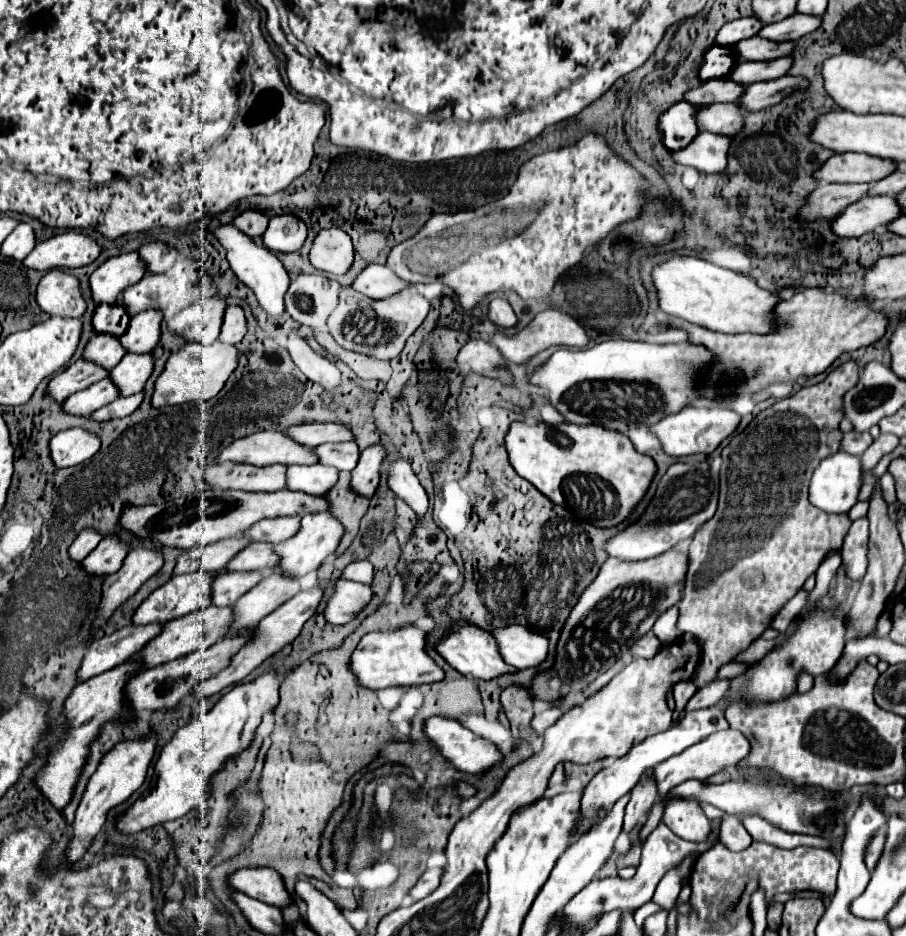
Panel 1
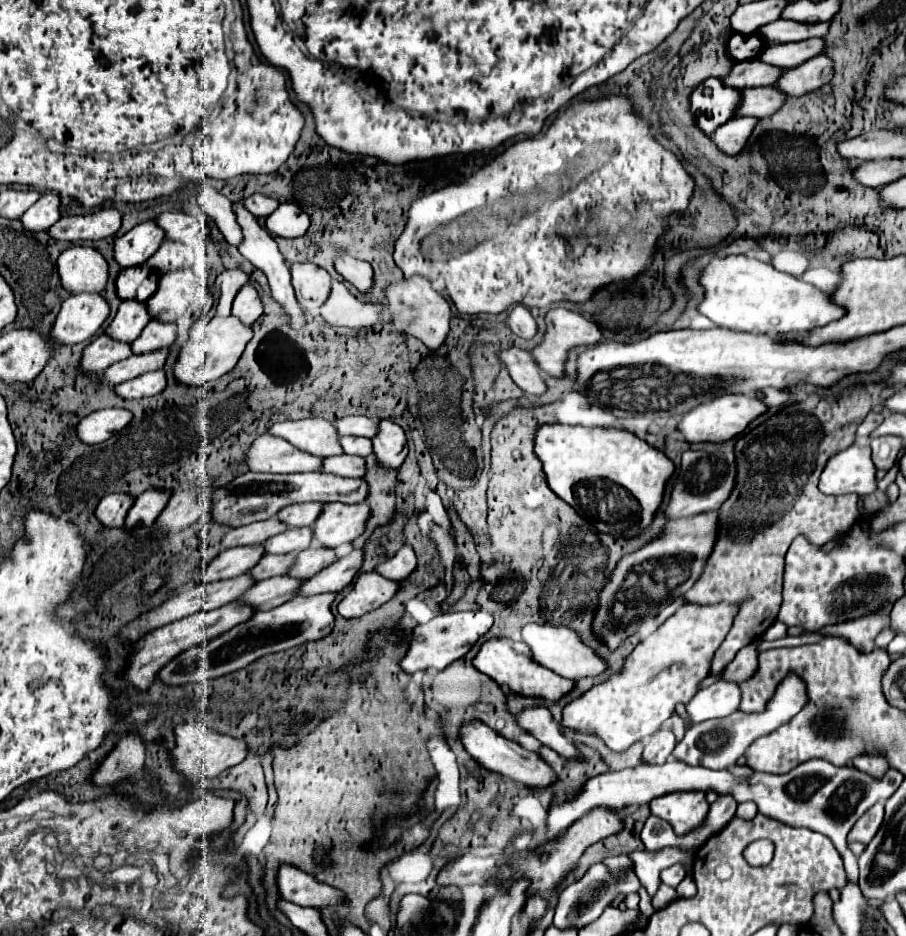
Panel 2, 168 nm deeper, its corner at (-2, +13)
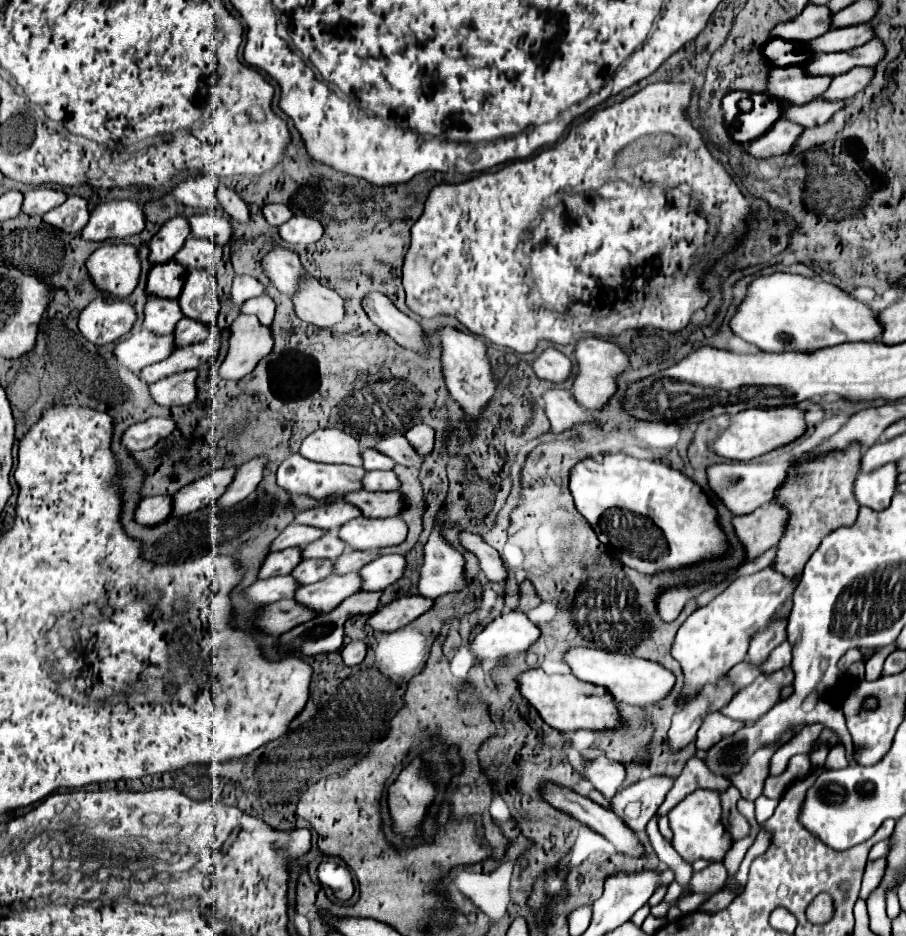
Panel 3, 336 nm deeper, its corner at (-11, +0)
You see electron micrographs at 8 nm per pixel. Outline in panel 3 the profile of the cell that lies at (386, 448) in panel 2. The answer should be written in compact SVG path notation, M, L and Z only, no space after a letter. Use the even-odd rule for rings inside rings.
M416 424L404 436L416 448L416 452L420 452L420 456L428 456L432 452L432 446L434 446L434 430L430 426Z

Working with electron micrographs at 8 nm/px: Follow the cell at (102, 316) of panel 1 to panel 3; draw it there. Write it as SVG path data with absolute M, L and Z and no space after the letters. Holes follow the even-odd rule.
M158 264L148 274L146 292L150 296L160 296L166 300L176 300L180 296L182 284L184 284L186 270L180 264Z

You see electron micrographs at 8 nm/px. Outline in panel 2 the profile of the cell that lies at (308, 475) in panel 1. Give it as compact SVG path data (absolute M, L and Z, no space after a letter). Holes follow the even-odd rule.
M337 455L337 457L327 457L323 463L323 473L333 473L341 477L363 477L367 467L363 457L355 455Z

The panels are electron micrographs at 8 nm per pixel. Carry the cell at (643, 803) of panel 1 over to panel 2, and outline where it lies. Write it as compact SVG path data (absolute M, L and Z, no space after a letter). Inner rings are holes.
M663 727L647 739L643 757L651 765L661 765L667 761L667 757L673 753L673 749L675 749L675 735L669 727Z

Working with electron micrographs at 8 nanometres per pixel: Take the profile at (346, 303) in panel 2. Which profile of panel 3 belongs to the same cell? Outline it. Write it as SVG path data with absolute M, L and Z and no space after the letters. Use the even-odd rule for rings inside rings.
M306 280L304 290L300 290L296 296L292 296L296 314L314 326L330 328L346 318L346 308L342 296L338 296L336 290L322 286L316 280Z

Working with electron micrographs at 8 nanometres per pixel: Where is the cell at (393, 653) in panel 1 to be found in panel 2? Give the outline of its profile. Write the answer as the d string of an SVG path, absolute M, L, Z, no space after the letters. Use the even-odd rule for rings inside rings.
M479 609L479 611L451 611L451 613L443 613L435 619L431 619L429 623L417 625L413 629L413 641L409 645L407 655L401 661L401 667L407 673L417 673L417 671L427 671L427 669L445 669L447 665L451 665L453 661L465 657L471 647L485 635L489 633L489 629L493 627L493 615Z

